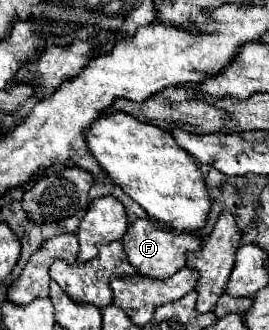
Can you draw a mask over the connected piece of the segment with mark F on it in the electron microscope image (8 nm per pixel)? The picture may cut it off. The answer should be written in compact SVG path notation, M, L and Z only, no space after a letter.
M140 219L128 227L126 235L122 237L122 245L128 255L128 261L138 269L138 273L146 277L166 279L186 265L186 253L198 251L202 247L202 239L186 231L166 231L162 227L156 227L148 219Z

